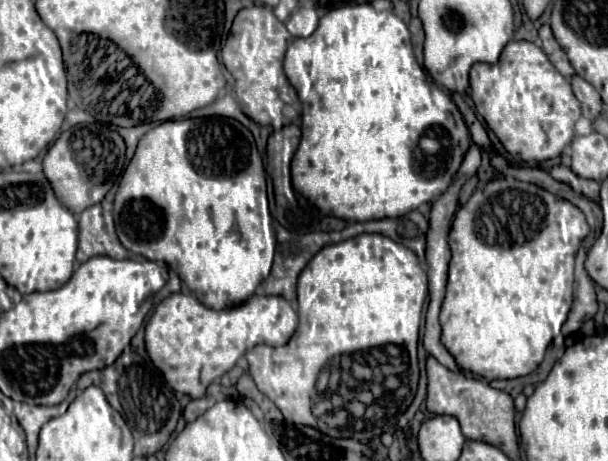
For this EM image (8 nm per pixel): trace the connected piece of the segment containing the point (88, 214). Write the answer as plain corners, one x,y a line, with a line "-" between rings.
100,205
84,209
78,223
78,263
84,263
94,255
107,255
112,259
124,259
128,255
128,251
122,247
114,233
112,217

